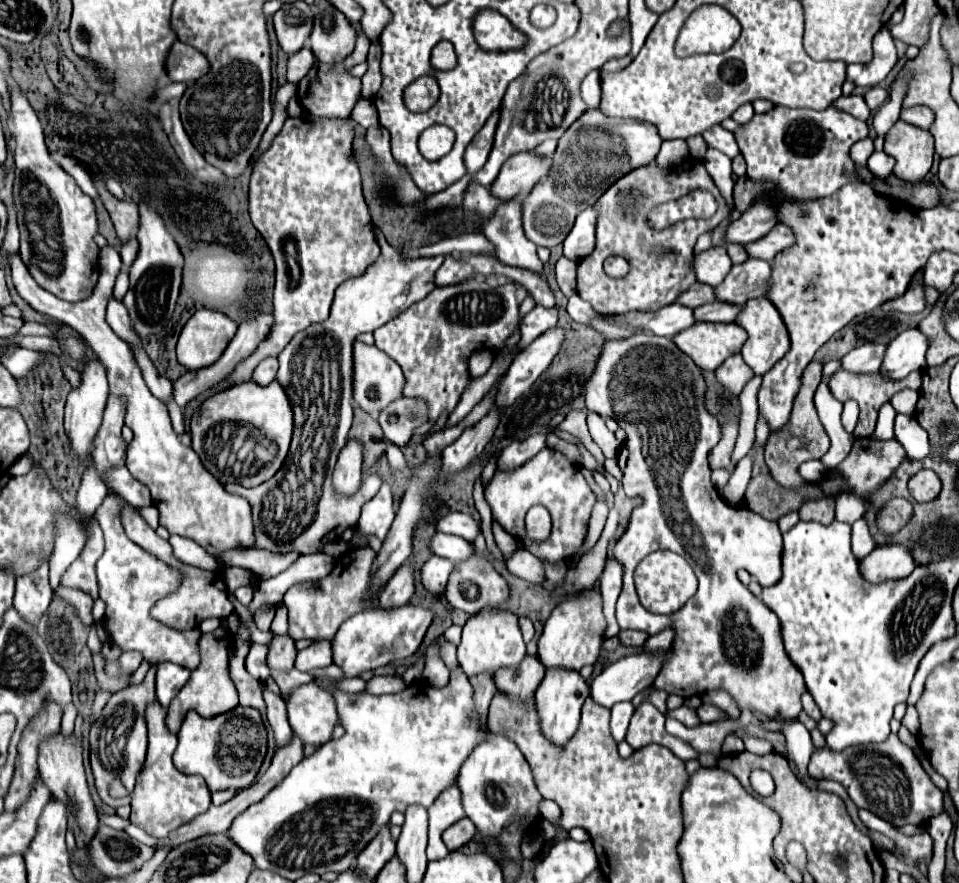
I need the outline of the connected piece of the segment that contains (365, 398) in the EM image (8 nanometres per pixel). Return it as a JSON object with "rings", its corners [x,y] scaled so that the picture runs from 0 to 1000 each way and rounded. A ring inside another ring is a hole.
{"rings":[[[370,387],[370,455],[385,467],[387,471],[395,471],[395,467],[412,455],[414,451],[420,451],[420,437],[422,428],[412,408],[408,408],[401,399],[397,399],[393,392],[383,392],[379,387]]]}

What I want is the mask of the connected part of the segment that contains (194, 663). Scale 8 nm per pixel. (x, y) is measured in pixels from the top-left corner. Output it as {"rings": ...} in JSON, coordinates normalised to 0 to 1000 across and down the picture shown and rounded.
{"rings":[[[112,562],[107,575],[99,582],[101,591],[109,607],[109,625],[101,636],[101,657],[103,657],[103,677],[109,682],[109,711],[120,732],[130,736],[147,738],[149,745],[162,754],[166,750],[182,750],[197,759],[208,754],[208,711],[182,713],[157,698],[157,689],[178,670],[182,670],[191,659],[191,648],[176,641],[164,630],[155,627],[141,614],[137,614],[124,589],[124,566]]]}

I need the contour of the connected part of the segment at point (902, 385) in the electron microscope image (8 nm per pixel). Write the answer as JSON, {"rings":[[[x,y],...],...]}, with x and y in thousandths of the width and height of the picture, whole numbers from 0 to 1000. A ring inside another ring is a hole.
{"rings":[[[875,419],[867,426],[864,430],[864,439],[869,444],[869,448],[875,453],[875,455],[881,455],[881,453],[892,453],[896,458],[896,478],[894,478],[894,485],[889,489],[889,494],[894,496],[902,496],[906,492],[910,492],[912,487],[912,478],[914,478],[914,467],[921,458],[925,458],[935,444],[944,442],[944,439],[954,439],[958,442],[960,439],[960,421],[950,421],[946,428],[942,430],[925,430],[923,426],[919,424],[889,424],[889,421],[883,421],[883,419]]]}

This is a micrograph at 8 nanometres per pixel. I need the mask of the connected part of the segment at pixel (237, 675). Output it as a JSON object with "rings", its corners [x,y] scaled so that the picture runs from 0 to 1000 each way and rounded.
{"rings":[[[245,723],[243,734],[241,734],[241,747],[239,747],[239,761],[241,768],[247,777],[249,784],[249,797],[251,800],[262,800],[268,802],[270,806],[276,806],[276,793],[274,793],[274,775],[266,770],[258,759],[255,759],[255,743],[260,734],[253,725]]]}

